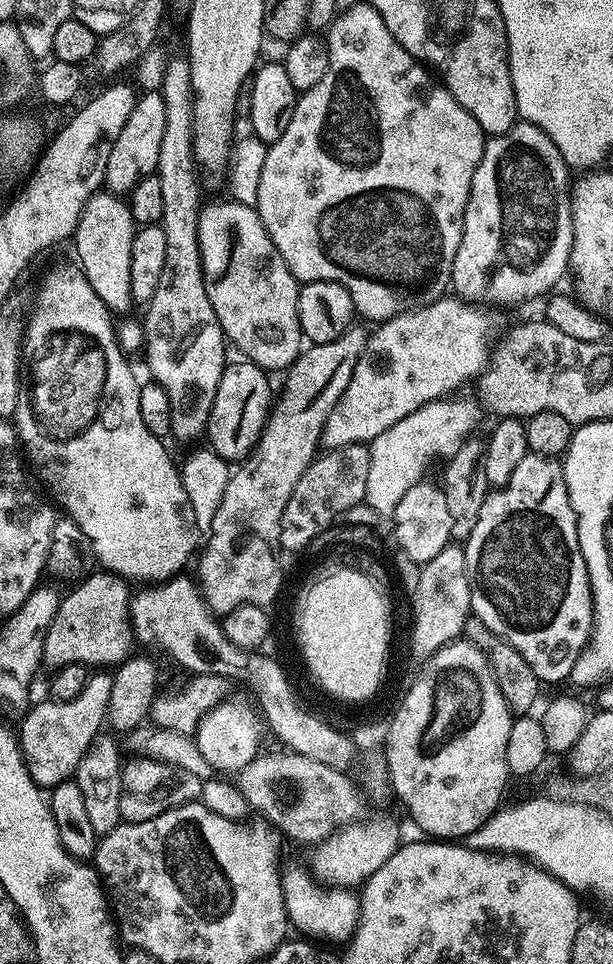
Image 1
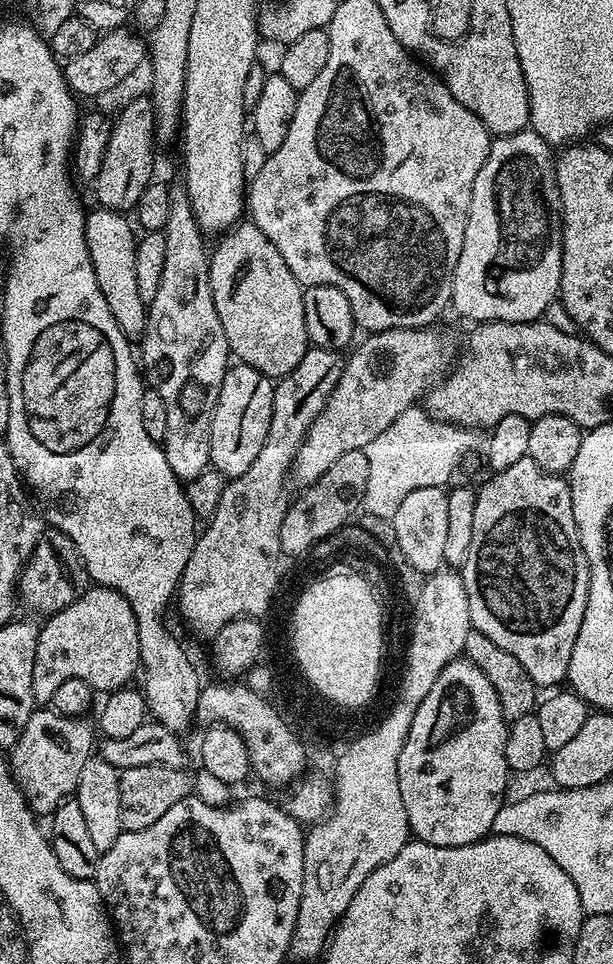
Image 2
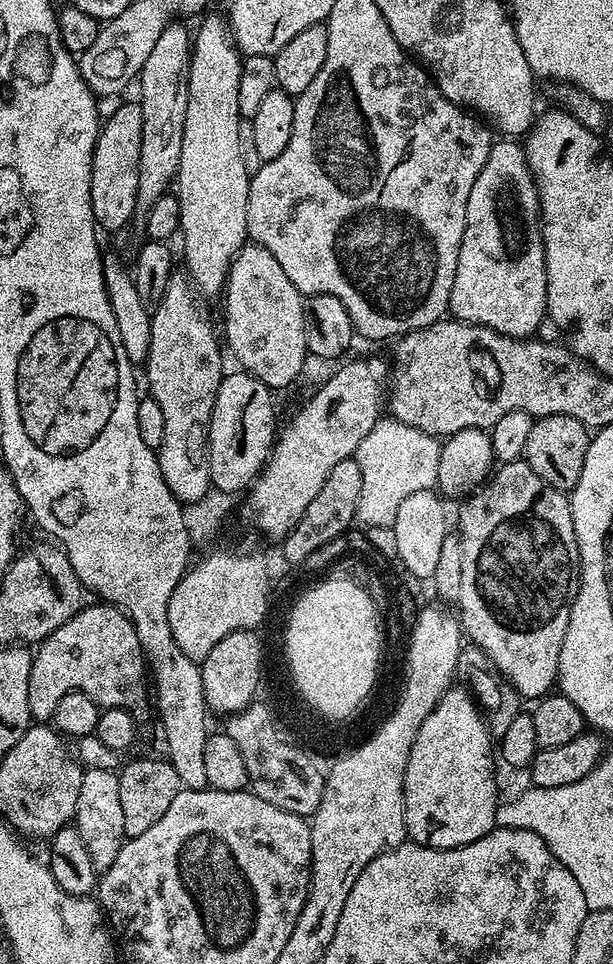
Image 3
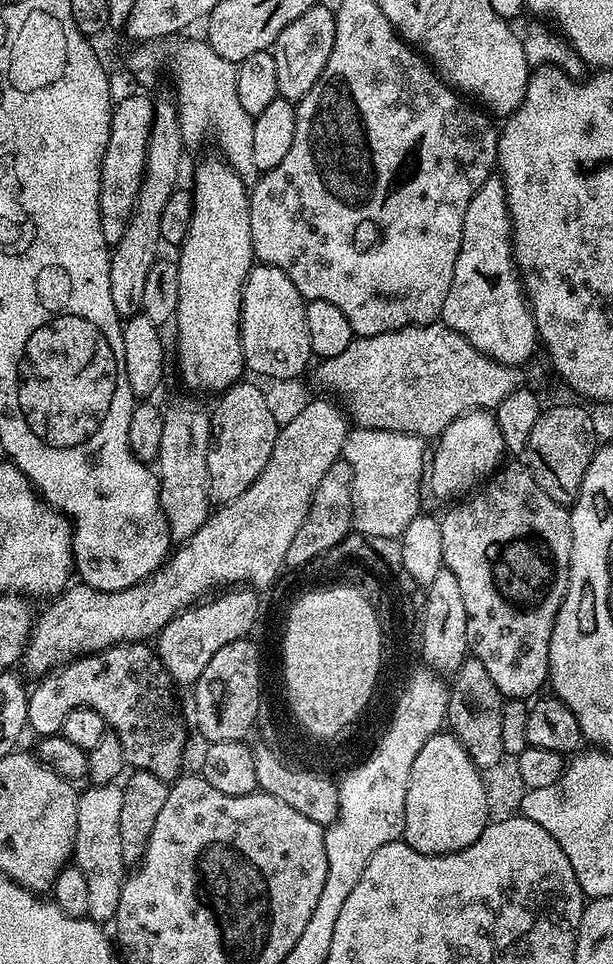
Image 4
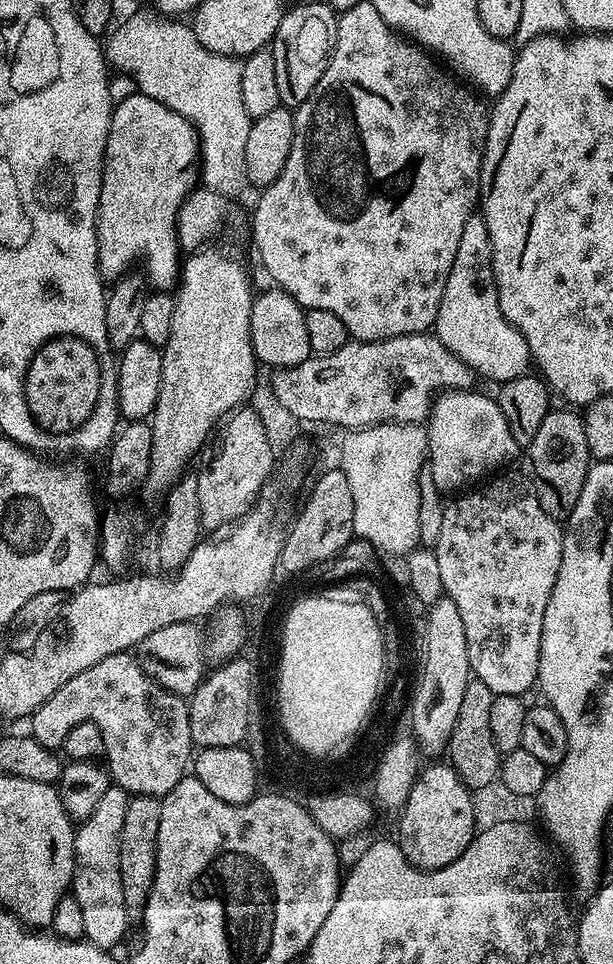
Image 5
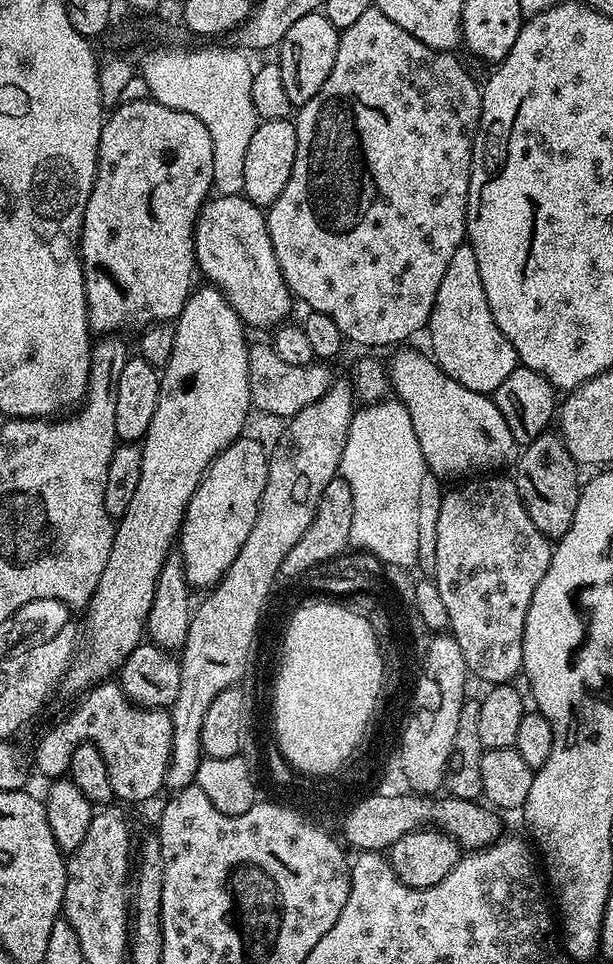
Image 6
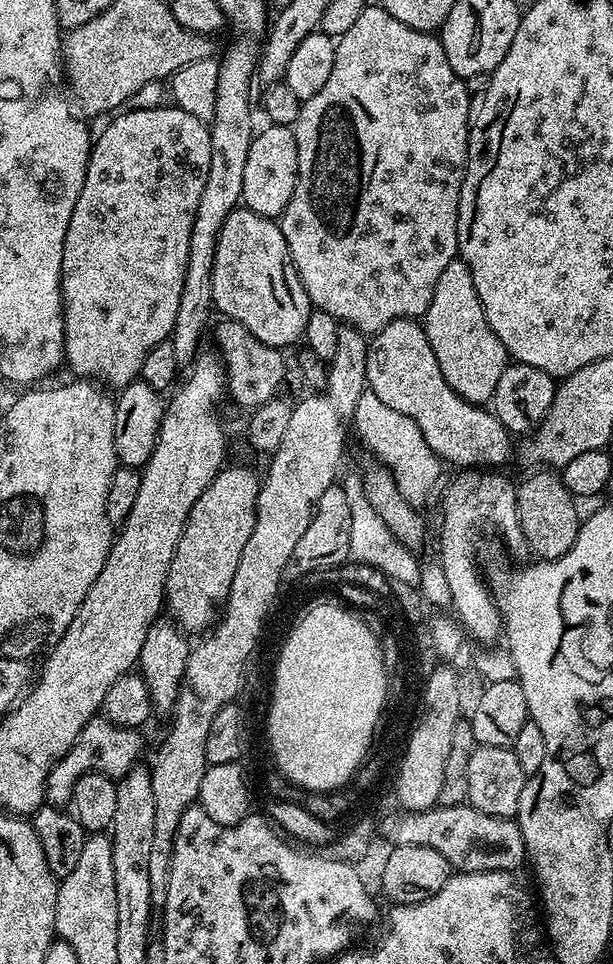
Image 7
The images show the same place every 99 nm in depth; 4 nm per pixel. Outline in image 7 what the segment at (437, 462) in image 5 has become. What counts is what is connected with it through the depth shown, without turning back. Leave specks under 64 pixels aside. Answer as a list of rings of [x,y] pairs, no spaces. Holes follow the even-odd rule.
[[[412,318],[395,320],[375,333],[368,341],[366,378],[368,388],[390,410],[414,418],[426,444],[445,465],[457,464],[460,470],[476,470],[481,466],[500,466],[496,464],[506,463],[508,455],[511,452],[513,455],[513,437],[495,412],[484,406],[473,406],[450,390],[446,378],[442,378],[442,370],[438,370],[438,358],[434,358],[423,323]]]

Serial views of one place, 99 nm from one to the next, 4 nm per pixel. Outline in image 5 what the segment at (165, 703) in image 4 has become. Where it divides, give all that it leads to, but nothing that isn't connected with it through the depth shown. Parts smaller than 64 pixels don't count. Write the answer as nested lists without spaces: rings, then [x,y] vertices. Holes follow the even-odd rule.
[[[119,652],[110,658],[102,658],[102,662],[90,666],[90,670],[74,674],[66,686],[58,686],[58,690],[54,690],[54,694],[50,694],[50,698],[46,698],[46,702],[32,712],[30,734],[42,742],[42,746],[60,750],[66,742],[66,734],[70,734],[70,730],[82,722],[94,722],[94,726],[102,730],[104,756],[111,783],[117,788],[125,788],[132,796],[162,798],[174,790],[174,786],[178,786],[180,779],[189,771],[194,745],[190,734],[188,700],[150,679],[135,655]]]

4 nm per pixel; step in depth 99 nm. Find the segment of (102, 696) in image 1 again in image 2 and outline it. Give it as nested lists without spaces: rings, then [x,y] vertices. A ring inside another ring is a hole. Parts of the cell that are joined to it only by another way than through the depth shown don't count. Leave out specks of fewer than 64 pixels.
[[[44,706],[33,711],[30,722],[22,726],[22,734],[10,749],[10,771],[20,793],[28,799],[33,813],[51,814],[80,785],[82,766],[94,752],[94,724],[84,716],[63,716]]]

